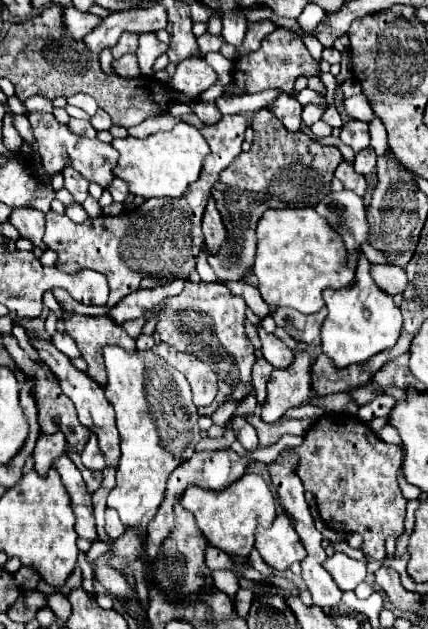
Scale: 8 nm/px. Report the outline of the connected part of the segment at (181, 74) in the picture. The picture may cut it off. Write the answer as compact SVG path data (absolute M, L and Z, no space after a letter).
M187 58L183 60L173 74L173 88L183 92L189 98L201 96L213 82L217 74L203 58Z

